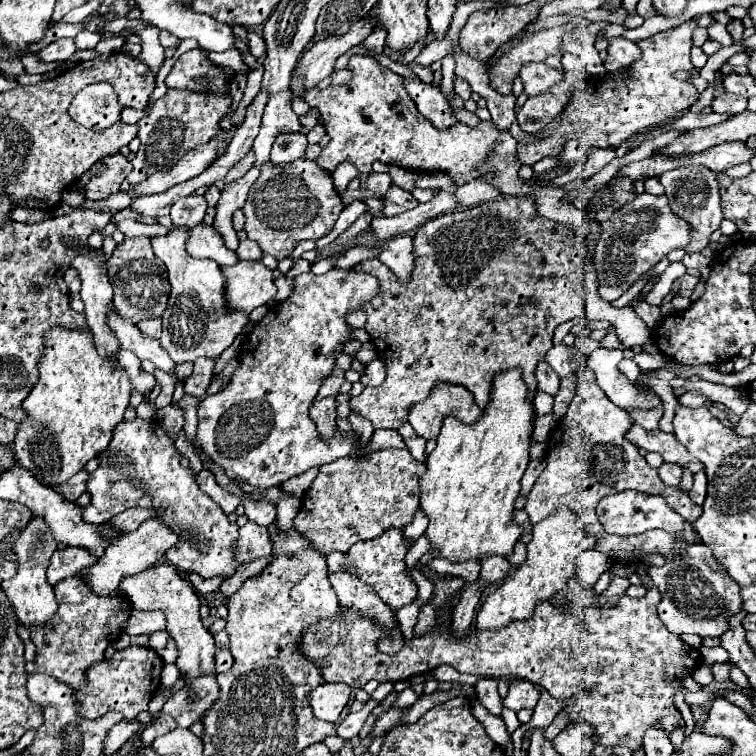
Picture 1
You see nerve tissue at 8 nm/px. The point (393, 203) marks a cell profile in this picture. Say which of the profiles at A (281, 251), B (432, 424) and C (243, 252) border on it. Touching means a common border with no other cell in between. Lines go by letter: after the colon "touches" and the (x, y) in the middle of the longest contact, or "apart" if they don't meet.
A: apart
B: apart
C: apart

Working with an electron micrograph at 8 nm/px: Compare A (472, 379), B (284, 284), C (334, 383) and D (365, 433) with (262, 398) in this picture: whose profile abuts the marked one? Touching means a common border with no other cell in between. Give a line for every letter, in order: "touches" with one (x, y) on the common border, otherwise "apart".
A: touches (375, 278)
B: touches (289, 295)
C: touches (322, 381)
D: touches (359, 437)

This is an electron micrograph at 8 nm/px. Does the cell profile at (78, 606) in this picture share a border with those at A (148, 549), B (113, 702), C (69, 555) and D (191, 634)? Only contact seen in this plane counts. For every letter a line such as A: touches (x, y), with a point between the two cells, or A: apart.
A: touches (94, 592)
B: touches (85, 674)
C: touches (65, 578)
D: touches (129, 601)

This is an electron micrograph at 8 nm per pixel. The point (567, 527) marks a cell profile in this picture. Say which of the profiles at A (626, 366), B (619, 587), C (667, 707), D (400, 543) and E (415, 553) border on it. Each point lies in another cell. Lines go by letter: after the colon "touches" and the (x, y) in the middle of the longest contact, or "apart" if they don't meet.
A: apart
B: apart
C: touches (515, 619)
D: apart
E: apart

